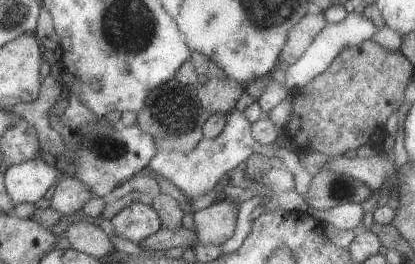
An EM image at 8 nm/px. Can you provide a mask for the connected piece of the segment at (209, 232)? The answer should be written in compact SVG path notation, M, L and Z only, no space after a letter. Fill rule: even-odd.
M228 195L211 200L211 205L192 212L194 233L198 244L221 246L232 235L238 207Z

